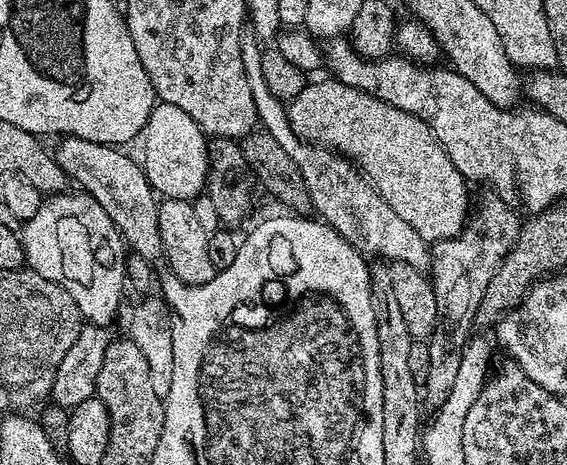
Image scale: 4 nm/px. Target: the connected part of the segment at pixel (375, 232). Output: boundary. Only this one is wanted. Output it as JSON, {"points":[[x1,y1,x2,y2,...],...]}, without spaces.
{"points":[[250,41,243,42,243,63,245,76,249,80,249,92,253,92,253,104,259,113,259,122,262,129,271,134,273,140,281,144,281,148,285,148,285,152,293,155,297,168,305,180,305,188,311,197,311,206,316,210,314,213,328,226,332,226,360,254,364,256,376,254,379,257,376,259,413,264,413,268,426,271,431,264,429,243,417,231,409,228,409,224,405,224,405,220,401,220,401,216,397,216,393,208,389,208,387,201,363,177,359,167,350,158,338,152,320,148,307,140,301,141,295,129,289,124,285,102,275,96,265,84,264,73,261,70,263,51,260,43]]}

